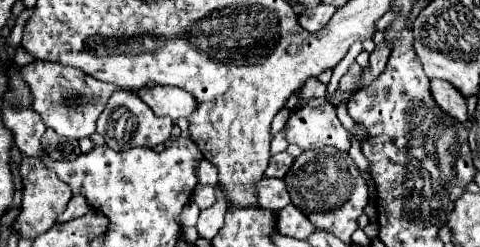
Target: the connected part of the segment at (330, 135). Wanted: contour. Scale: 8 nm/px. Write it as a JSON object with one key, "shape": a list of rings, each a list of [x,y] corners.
{"shape":[[[311,99],[297,113],[291,113],[291,117],[285,125],[285,135],[287,135],[289,143],[299,145],[303,151],[335,147],[343,153],[349,153],[349,149],[351,149],[351,133],[341,125],[341,121],[337,119],[335,107],[327,99]]]}

